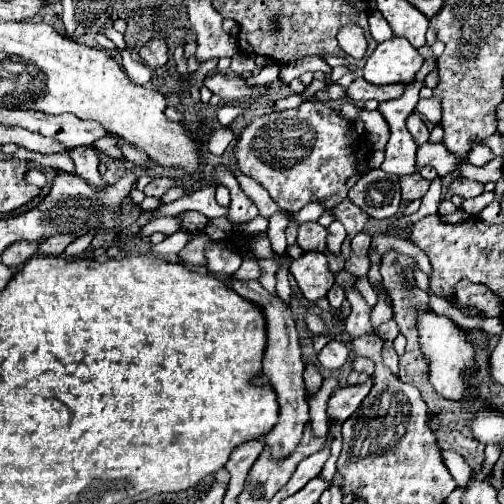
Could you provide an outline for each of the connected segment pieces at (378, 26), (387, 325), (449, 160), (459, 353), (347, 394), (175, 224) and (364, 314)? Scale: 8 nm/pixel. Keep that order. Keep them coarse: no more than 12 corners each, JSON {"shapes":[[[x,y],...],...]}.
{"shapes":[[[379,10],[370,13],[369,28],[375,42],[393,36]],[[393,318],[377,328],[383,340],[395,340],[399,328]],[[443,144],[417,148],[417,170],[429,164],[441,178],[455,172],[463,158]],[[419,314],[431,384],[463,398],[471,346],[447,316]],[[365,384],[345,386],[329,398],[327,414],[341,424],[361,406],[373,388]],[[161,216],[147,224],[139,238],[153,232],[173,234],[181,228],[179,218]],[[347,288],[351,316],[345,320],[347,336],[373,332],[371,308],[357,288]]]}

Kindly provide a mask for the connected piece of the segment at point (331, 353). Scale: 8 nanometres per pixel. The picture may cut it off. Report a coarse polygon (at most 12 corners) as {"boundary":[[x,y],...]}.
{"boundary":[[331,340],[319,362],[327,370],[343,368],[349,350],[341,340]]}

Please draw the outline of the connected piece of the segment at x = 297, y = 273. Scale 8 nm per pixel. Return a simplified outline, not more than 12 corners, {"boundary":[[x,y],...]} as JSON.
{"boundary":[[305,252],[289,270],[309,302],[335,280],[327,256]]}

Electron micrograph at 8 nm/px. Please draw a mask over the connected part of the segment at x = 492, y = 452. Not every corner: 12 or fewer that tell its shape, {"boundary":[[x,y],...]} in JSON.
{"boundary":[[495,444],[486,445],[483,468],[472,475],[484,480],[500,457],[501,449]]}

